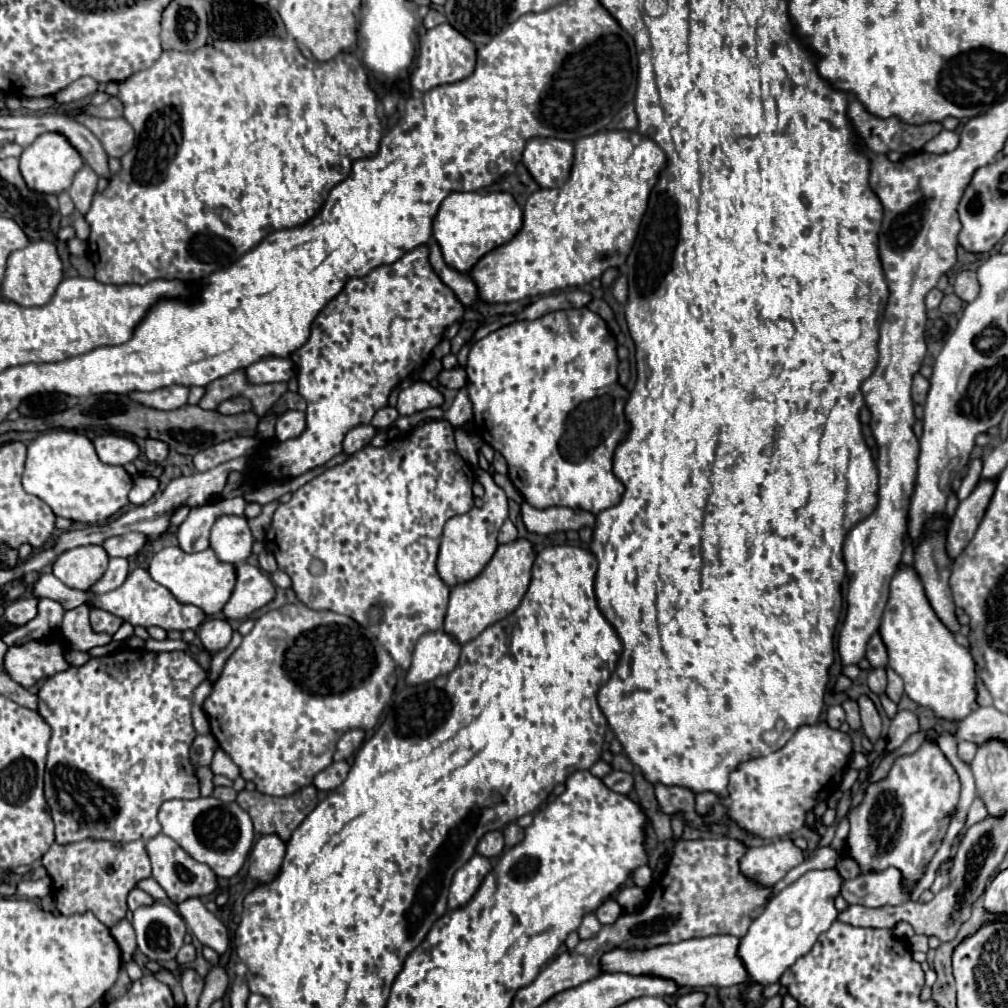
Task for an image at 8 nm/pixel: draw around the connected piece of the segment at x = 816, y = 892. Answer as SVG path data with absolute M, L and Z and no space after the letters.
M836 869L808 871L796 883L788 885L780 891L764 909L756 921L752 921L748 933L740 939L740 961L744 961L744 969L748 969L748 983L754 985L772 985L782 973L796 963L802 955L806 955L816 943L818 935L828 931L828 927L836 921L834 897L840 895L842 877Z

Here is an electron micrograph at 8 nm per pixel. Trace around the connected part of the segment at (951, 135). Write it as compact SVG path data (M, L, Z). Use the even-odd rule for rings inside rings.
M942 129L932 141L928 141L928 145L924 145L924 151L928 151L928 153L948 153L948 151L952 151L952 149L956 149L956 145L958 145L958 135L954 133L954 131L946 131L946 129Z

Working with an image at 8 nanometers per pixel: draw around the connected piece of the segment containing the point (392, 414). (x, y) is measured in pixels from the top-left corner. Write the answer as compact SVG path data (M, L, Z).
M386 405L384 409L378 409L378 411L376 411L376 415L372 417L372 425L374 425L376 429L382 429L382 427L390 427L396 419L398 419L398 411L396 411L394 407Z

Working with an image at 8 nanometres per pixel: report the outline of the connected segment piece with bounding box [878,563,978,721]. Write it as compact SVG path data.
M898 565L898 571L890 581L890 597L878 631L888 649L888 667L902 677L904 689L914 703L952 721L964 719L978 707L972 655L966 647L956 643L954 635L936 617L912 565Z

